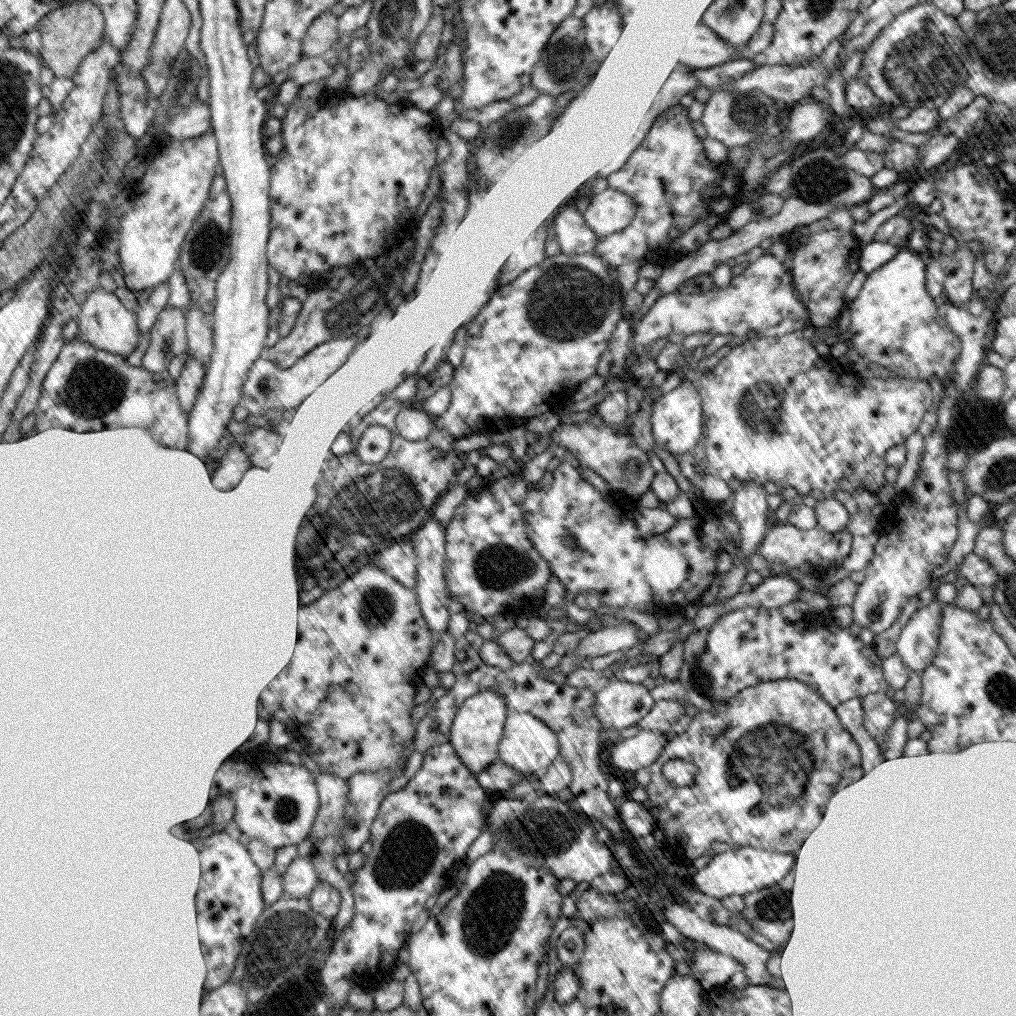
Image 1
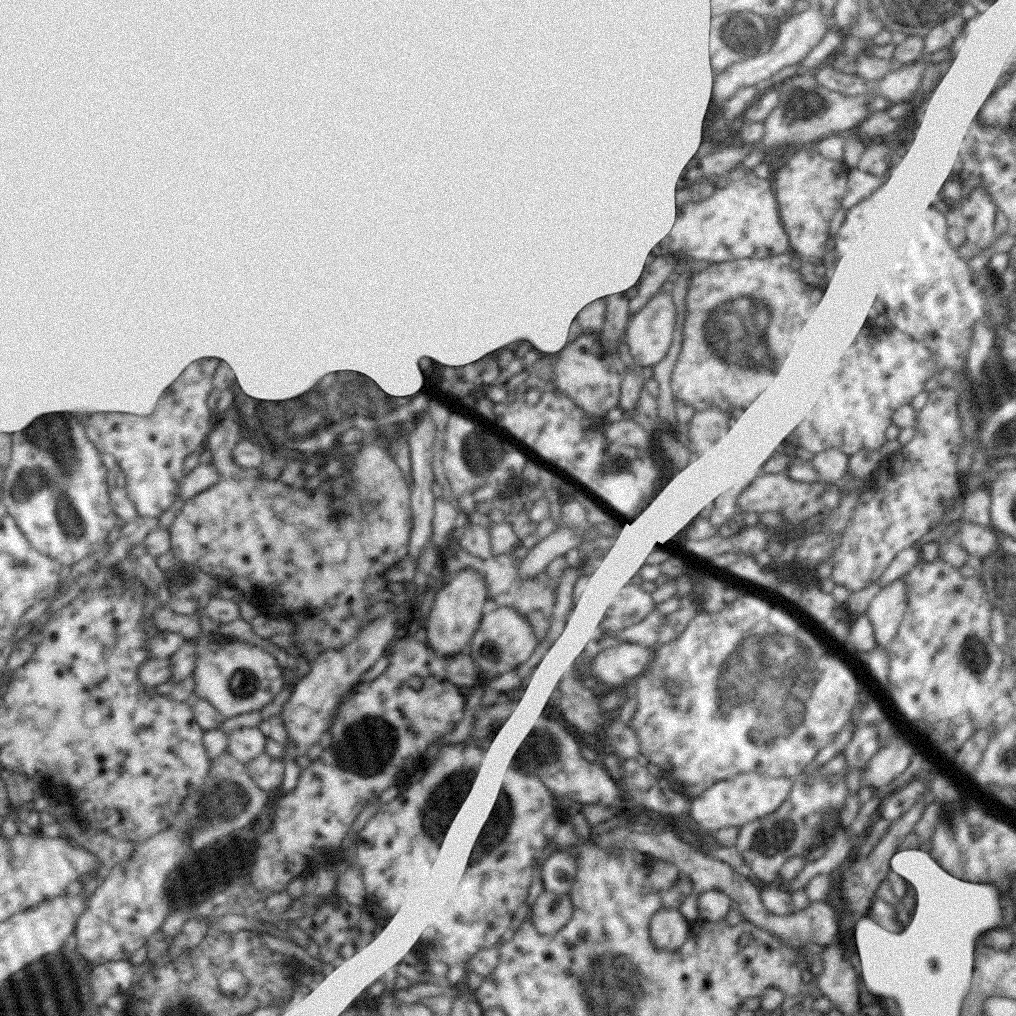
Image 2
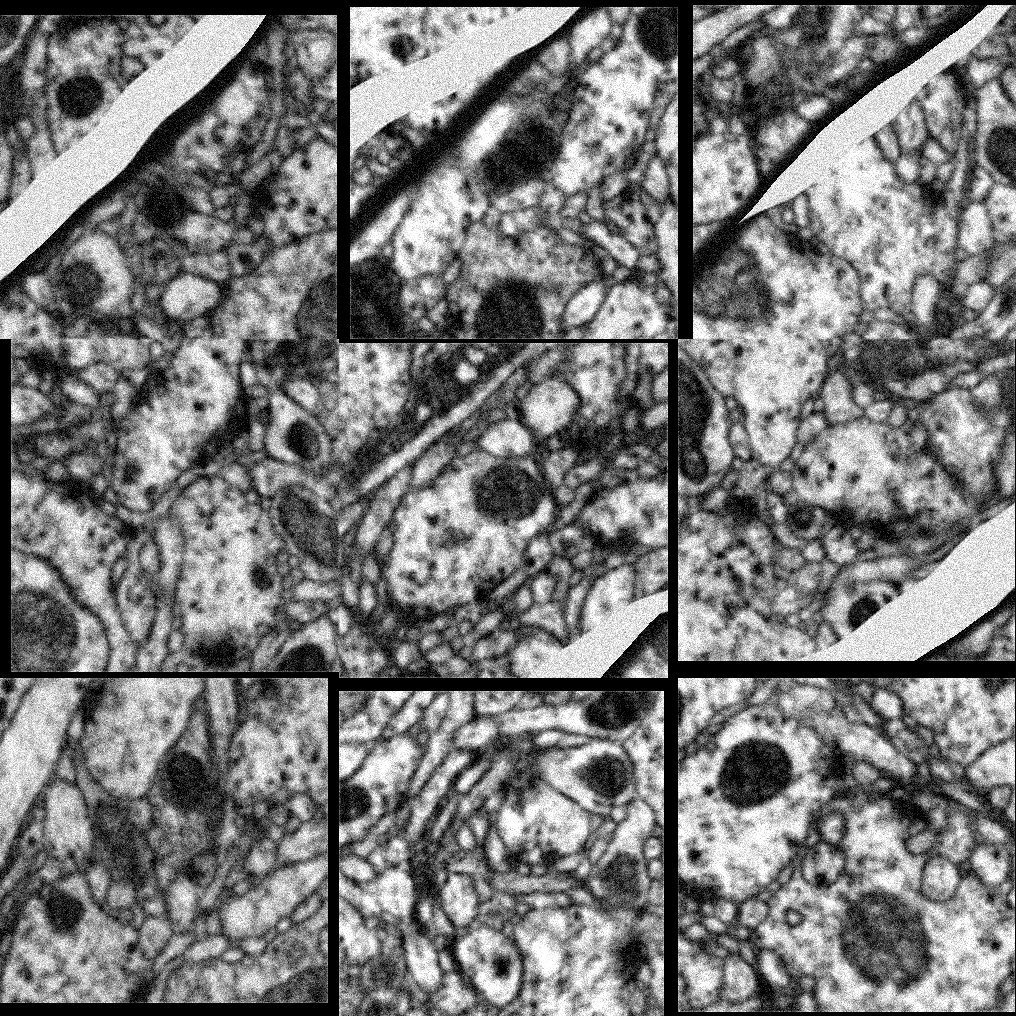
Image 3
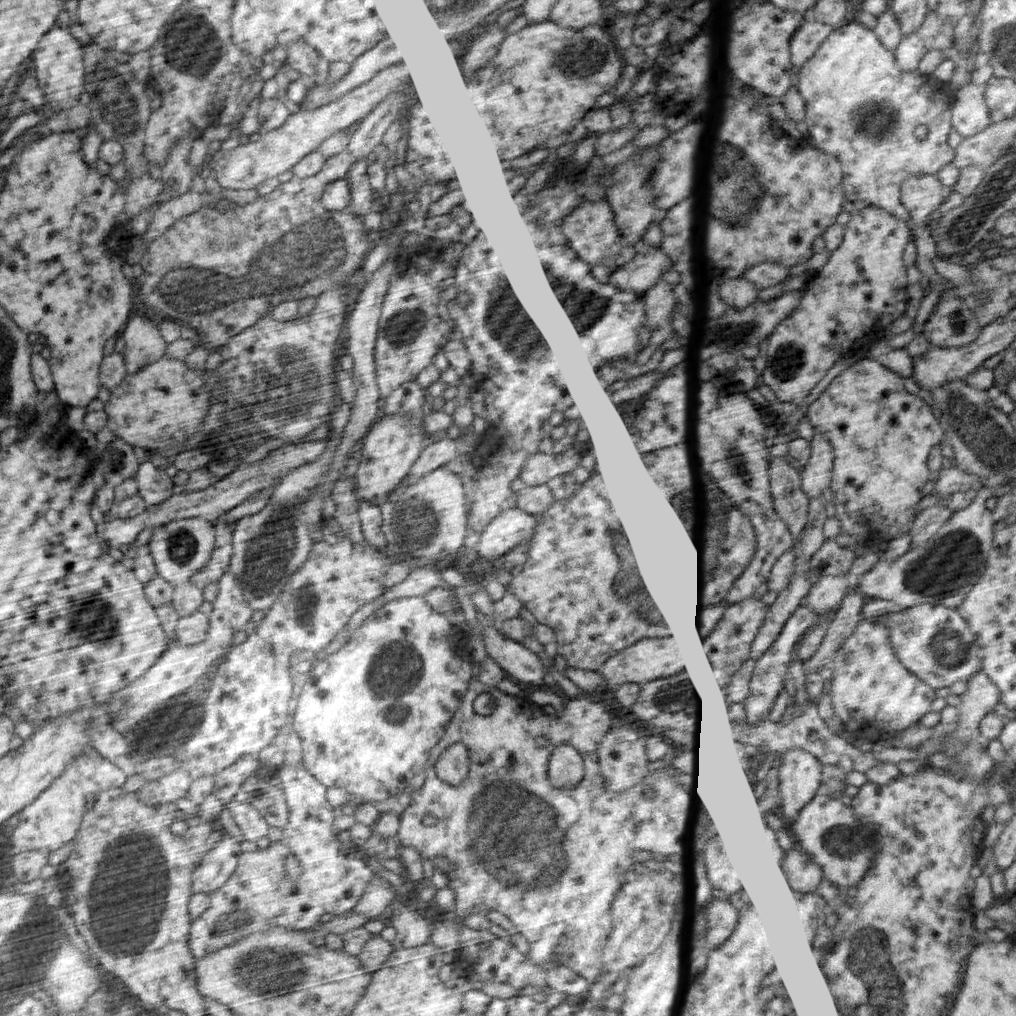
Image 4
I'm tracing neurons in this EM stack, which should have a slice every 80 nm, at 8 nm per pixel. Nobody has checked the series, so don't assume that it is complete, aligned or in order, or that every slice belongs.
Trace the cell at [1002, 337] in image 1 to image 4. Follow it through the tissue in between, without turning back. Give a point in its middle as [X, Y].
[970, 117]

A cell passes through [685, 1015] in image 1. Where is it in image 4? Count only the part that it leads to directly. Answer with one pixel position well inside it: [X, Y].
[565, 769]

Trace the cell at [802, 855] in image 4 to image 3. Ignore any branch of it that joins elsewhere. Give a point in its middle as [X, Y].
[455, 997]

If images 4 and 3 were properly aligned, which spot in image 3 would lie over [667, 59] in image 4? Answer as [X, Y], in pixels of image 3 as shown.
[599, 498]

